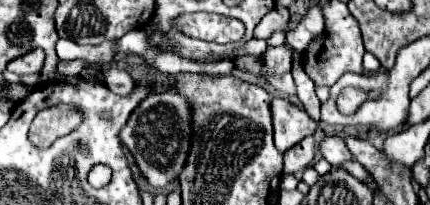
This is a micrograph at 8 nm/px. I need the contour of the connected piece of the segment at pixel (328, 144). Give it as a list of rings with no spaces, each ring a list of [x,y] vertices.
[[[328,136],[318,144],[318,152],[332,164],[332,166],[340,166],[344,160],[352,160],[350,150],[346,148],[344,140],[338,136]]]

